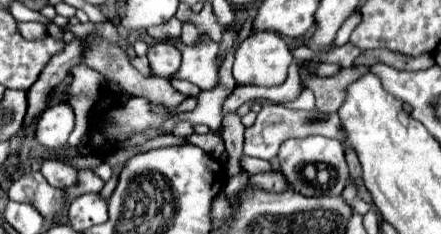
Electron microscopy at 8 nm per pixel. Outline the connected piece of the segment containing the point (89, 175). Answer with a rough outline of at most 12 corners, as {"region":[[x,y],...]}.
{"region":[[90,170],[78,171],[77,185],[64,188],[67,206],[76,197],[98,193],[104,181]]}

